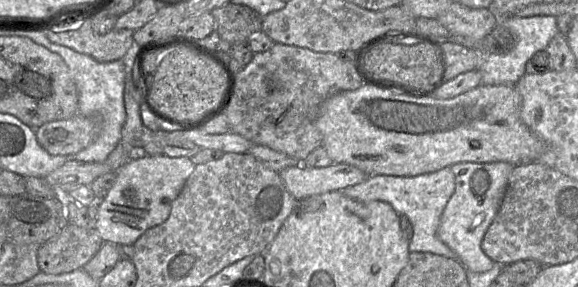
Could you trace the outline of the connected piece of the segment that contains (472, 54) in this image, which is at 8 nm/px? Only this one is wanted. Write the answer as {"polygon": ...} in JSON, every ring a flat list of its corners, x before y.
{"polygon":[[442,43,442,50,445,60,443,83,480,65,480,55,473,49,455,43]]}

